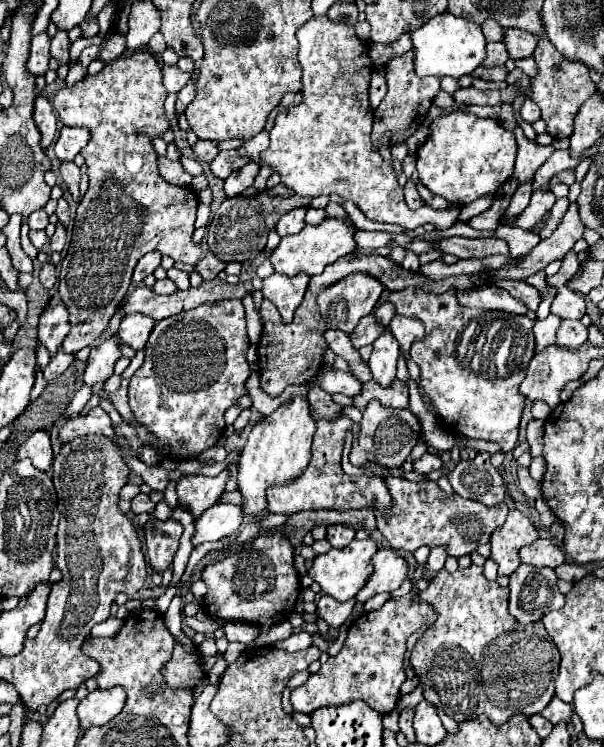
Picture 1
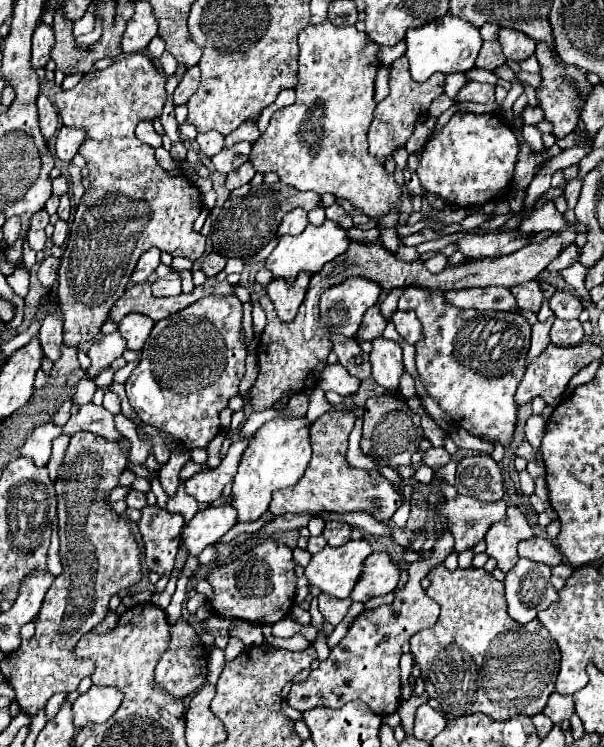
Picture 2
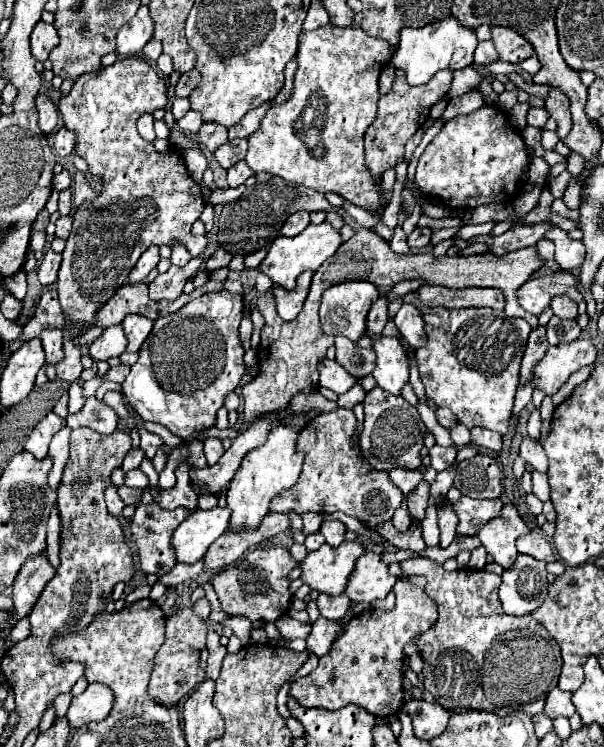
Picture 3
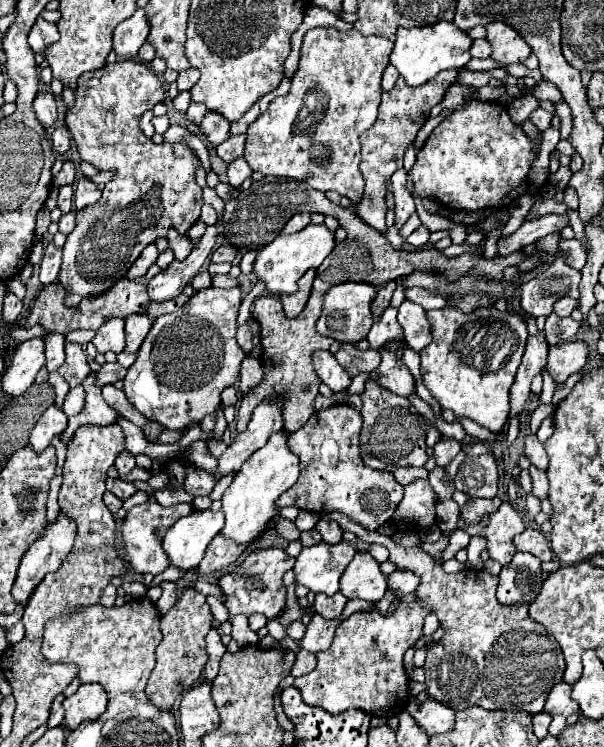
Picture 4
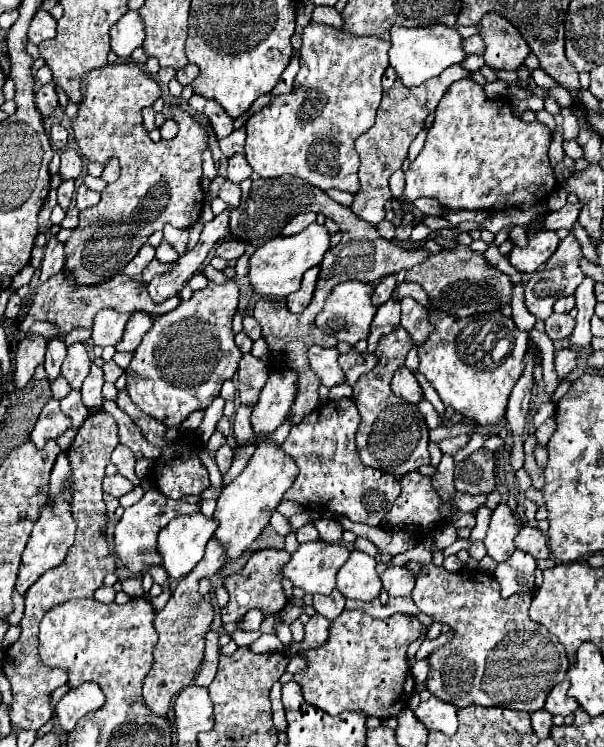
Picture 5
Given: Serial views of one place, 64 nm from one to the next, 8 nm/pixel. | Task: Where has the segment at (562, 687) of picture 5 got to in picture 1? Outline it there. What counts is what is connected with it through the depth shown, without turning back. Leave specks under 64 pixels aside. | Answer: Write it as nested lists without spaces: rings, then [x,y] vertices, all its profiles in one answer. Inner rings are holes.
[[[554,696],[554,698],[550,700],[550,704],[548,704],[548,708],[544,708],[542,716],[544,716],[546,720],[550,720],[552,724],[558,724],[558,722],[570,722],[572,712],[574,712],[574,710],[572,710],[572,704],[562,702],[558,696]]]

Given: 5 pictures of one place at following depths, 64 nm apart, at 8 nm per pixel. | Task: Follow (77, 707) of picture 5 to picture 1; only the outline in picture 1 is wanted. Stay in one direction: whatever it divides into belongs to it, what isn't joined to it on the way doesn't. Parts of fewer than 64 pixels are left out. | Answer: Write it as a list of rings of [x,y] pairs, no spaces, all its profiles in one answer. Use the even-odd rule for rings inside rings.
[[[120,686],[108,688],[108,690],[96,688],[78,704],[80,728],[86,730],[90,726],[104,726],[120,712],[120,708],[124,706],[124,700],[126,700],[126,692]]]

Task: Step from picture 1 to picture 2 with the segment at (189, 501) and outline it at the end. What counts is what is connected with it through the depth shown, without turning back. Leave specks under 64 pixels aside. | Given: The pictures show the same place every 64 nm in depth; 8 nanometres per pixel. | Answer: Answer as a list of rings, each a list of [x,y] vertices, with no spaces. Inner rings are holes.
[[[240,438],[236,442],[232,442],[228,454],[222,458],[220,466],[216,468],[206,468],[202,472],[196,472],[194,476],[190,476],[186,480],[186,490],[188,494],[192,494],[200,508],[204,508],[204,504],[218,500],[222,496],[222,490],[228,482],[232,482],[236,468],[240,464],[242,452],[248,448],[248,444],[252,442],[252,438]]]

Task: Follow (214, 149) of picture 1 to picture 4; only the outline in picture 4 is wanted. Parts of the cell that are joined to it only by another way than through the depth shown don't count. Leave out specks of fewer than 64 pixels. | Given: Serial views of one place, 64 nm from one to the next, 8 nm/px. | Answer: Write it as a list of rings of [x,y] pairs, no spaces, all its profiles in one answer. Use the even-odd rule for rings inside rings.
[[[214,110],[206,112],[200,128],[202,128],[202,132],[206,134],[206,138],[208,138],[208,142],[212,146],[218,146],[224,138],[230,136],[230,122],[222,114],[218,114]]]

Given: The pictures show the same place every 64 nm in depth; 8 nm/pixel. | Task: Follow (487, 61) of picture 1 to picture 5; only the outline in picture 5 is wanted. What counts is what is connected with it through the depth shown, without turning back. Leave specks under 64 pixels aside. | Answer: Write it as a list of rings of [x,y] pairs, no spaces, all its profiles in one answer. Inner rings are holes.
[[[480,36],[464,38],[464,52],[466,54],[484,54],[484,42],[480,42]]]

